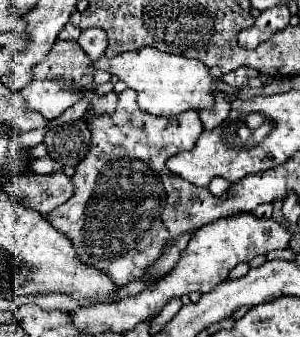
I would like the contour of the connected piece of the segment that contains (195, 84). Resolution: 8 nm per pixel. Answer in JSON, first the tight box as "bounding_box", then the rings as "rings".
{"bounding_box":[92,47,214,117],"rings":[[[142,47],[138,51],[116,55],[114,59],[104,57],[100,61],[94,61],[92,67],[106,69],[110,75],[116,75],[120,81],[132,87],[138,93],[138,107],[150,115],[172,117],[190,109],[200,111],[214,105],[214,97],[210,95],[210,91],[214,89],[210,69],[196,59],[186,59],[182,55],[170,55],[152,47]]]}

